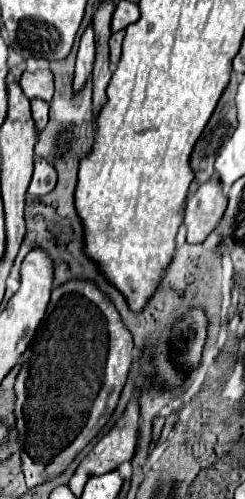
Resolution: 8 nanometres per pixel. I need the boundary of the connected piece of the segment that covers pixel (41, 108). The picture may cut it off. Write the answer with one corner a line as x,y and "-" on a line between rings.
32,100
32,118
36,122
36,132
40,134
48,124
48,104
42,100

